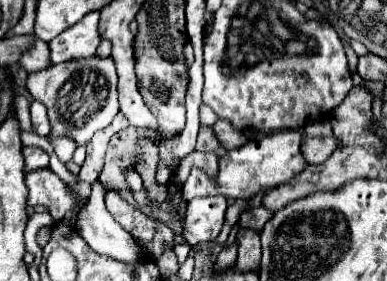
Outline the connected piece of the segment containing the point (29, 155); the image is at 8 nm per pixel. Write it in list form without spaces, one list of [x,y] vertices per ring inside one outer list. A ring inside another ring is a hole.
[[[26,146],[26,148],[22,150],[22,154],[24,154],[24,160],[26,160],[26,170],[28,170],[28,172],[34,170],[34,168],[44,168],[44,166],[48,166],[50,156],[48,156],[42,148]]]

